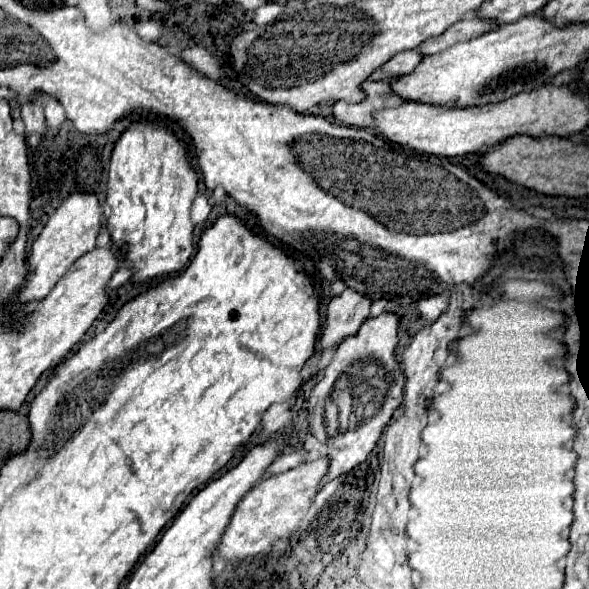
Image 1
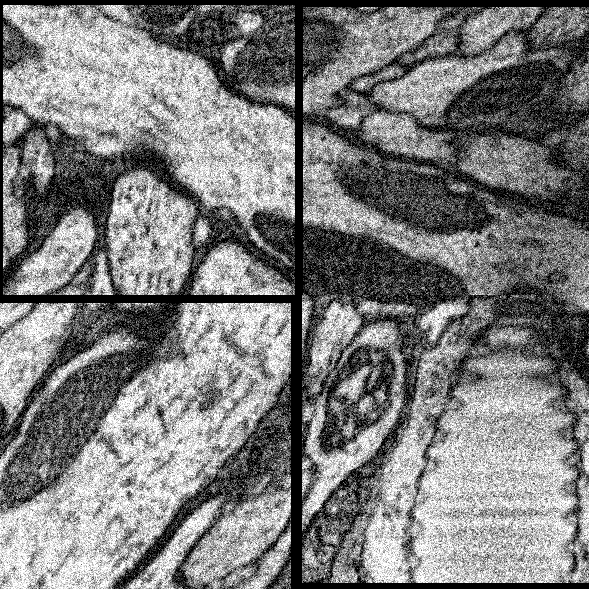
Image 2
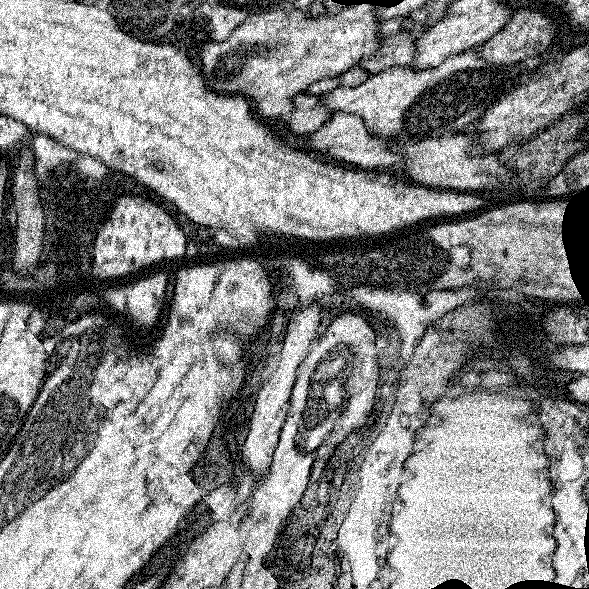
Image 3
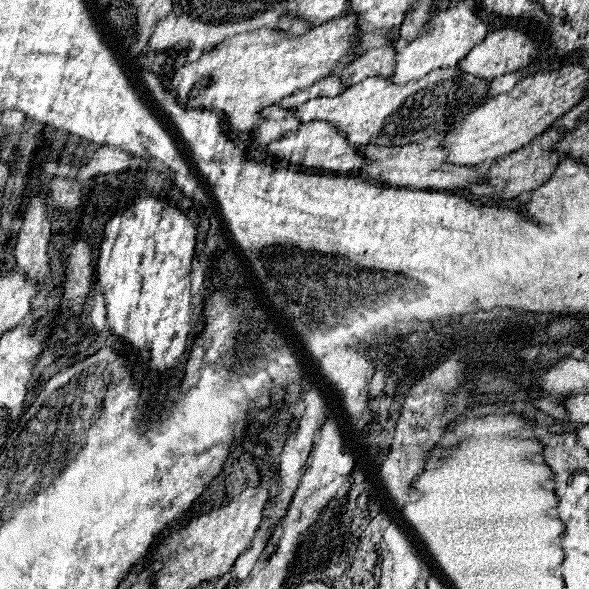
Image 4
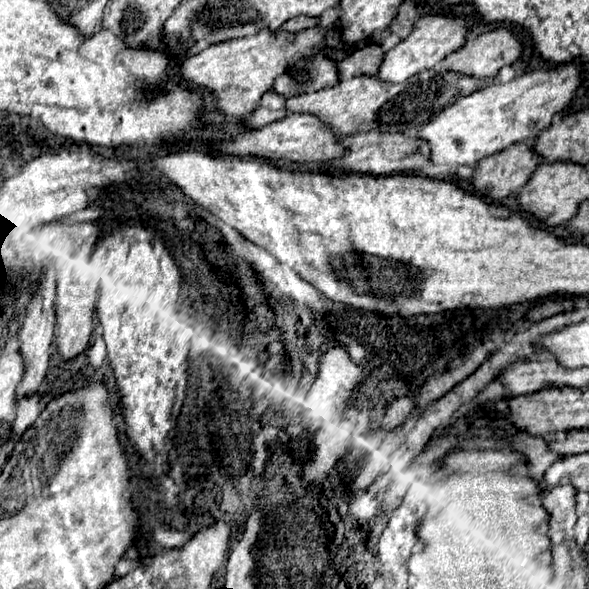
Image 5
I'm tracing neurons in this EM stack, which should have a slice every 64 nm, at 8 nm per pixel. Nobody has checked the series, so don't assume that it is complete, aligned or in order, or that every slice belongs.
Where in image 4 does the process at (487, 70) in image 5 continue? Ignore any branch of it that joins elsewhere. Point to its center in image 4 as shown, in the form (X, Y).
(504, 51)

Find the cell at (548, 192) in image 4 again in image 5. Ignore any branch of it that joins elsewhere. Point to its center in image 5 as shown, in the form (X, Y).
(555, 190)

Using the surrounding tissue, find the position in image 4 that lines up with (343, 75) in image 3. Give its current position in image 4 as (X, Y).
(332, 83)

